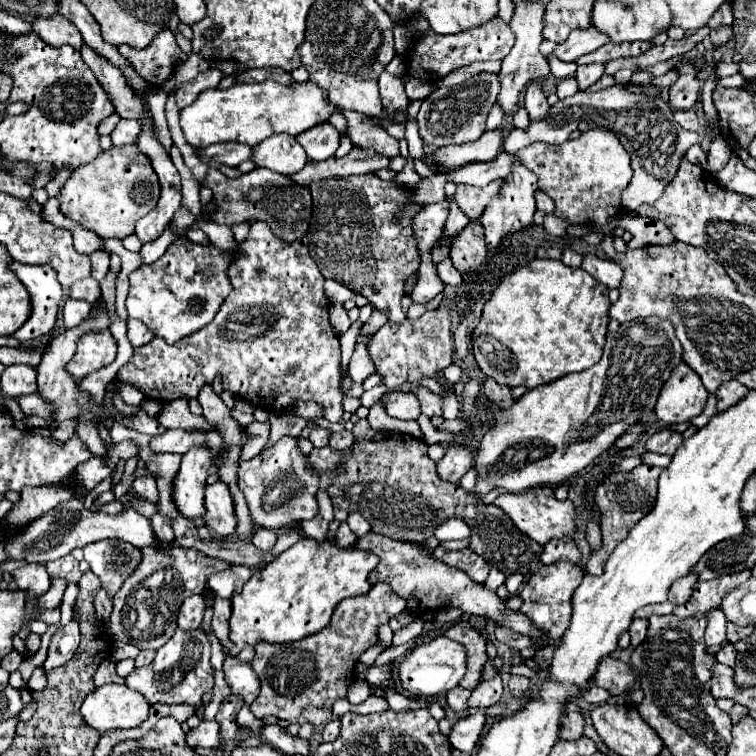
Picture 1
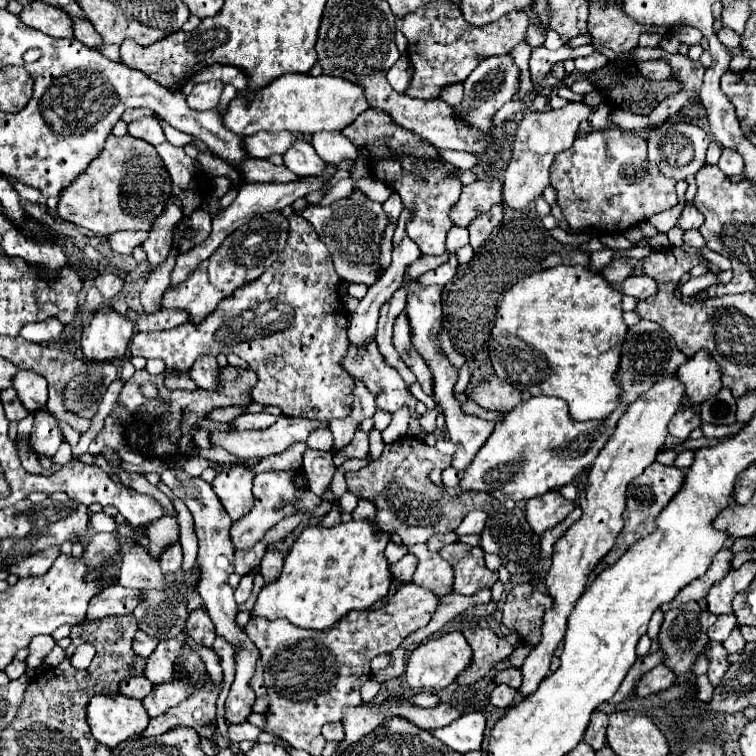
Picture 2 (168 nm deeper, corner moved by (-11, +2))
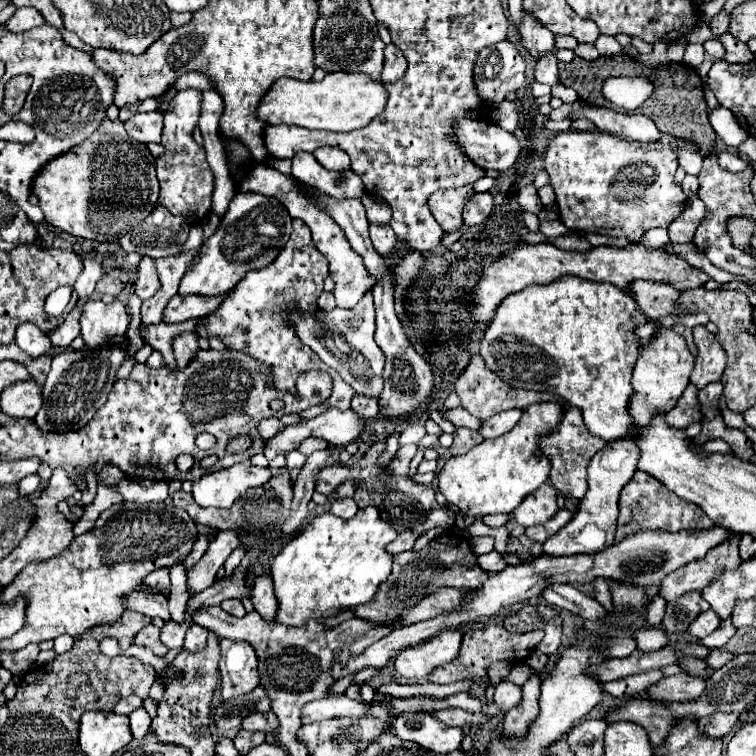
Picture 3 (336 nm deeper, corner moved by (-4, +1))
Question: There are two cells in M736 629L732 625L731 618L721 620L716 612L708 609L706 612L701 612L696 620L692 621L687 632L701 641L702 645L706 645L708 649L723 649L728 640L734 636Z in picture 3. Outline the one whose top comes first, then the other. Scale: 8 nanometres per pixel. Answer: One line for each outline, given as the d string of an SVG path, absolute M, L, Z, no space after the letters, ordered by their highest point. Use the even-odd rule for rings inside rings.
M708 609L706 612L701 612L696 620L692 621L692 625L688 627L688 633L692 634L694 638L701 641L702 638L709 636L712 632L715 632L720 626L721 618L716 615L716 612Z
M731 618L721 620L718 629L709 636L702 638L701 644L706 645L708 649L723 649L723 646L727 644L728 640L734 636L736 629L732 625Z

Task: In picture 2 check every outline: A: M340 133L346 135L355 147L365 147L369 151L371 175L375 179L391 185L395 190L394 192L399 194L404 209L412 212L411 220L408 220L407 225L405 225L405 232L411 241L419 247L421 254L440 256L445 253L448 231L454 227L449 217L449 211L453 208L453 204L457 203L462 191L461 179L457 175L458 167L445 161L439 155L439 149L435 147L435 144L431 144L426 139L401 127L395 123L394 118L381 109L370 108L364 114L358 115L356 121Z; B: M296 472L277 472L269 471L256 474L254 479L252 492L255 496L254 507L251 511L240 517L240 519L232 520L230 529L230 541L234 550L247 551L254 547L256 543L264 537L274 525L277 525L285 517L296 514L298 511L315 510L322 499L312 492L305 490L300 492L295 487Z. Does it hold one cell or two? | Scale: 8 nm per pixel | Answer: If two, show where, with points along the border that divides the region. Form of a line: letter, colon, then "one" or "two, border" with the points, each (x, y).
A: one
B: one

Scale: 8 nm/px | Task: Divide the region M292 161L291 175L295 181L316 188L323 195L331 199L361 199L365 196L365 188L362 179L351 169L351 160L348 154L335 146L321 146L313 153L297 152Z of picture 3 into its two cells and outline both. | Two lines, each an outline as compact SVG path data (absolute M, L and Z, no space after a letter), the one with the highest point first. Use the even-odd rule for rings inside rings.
M335 146L316 148L313 155L318 163L329 171L348 171L348 169L351 169L351 160L349 160L348 154Z
M304 151L297 152L291 161L291 175L295 181L316 188L331 199L361 199L365 196L364 183L352 169L329 171L318 163L313 153Z

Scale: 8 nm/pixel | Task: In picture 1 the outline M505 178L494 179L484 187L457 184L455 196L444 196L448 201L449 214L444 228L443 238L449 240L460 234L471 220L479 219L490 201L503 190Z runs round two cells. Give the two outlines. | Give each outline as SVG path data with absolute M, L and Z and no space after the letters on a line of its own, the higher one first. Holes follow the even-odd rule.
M505 178L494 179L484 187L457 184L455 190L456 204L466 213L470 220L479 219L490 201L499 196L503 190Z
M444 196L444 200L448 201L449 214L442 237L445 238L445 240L449 240L449 238L452 238L455 234L460 234L471 220L467 217L466 213L460 209L460 206L456 204L455 196Z

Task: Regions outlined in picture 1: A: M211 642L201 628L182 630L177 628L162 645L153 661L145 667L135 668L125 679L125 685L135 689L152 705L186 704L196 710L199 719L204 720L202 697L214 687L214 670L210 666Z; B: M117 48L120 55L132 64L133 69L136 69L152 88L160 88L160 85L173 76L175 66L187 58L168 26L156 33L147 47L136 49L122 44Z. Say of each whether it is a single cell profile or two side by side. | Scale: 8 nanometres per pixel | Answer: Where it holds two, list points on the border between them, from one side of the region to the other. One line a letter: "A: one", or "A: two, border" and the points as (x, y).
A: one
B: one

